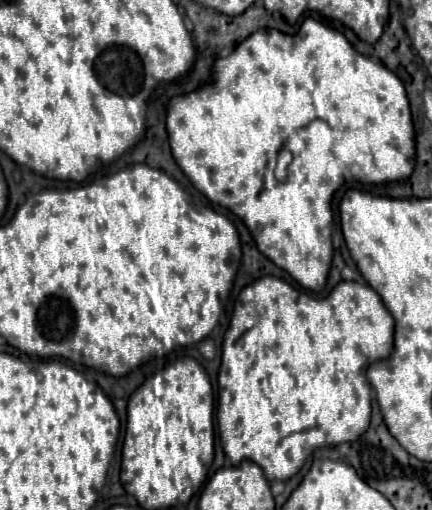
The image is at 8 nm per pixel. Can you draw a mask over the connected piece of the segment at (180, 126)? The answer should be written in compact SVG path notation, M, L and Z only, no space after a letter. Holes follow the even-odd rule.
M305 18L295 34L283 34L275 28L261 28L247 36L241 44L233 48L233 52L227 58L217 58L213 64L213 84L201 84L197 90L189 94L181 94L169 100L167 104L167 134L169 134L169 144L171 144L171 154L179 168L185 172L185 176L193 182L193 186L205 194L211 202L221 204L229 208L233 214L237 214L249 232L253 234L253 240L271 262L275 262L279 268L287 270L303 288L307 290L321 290L327 280L327 272L331 266L331 256L333 256L333 246L331 246L331 222L333 222L333 212L331 212L331 198L333 192L347 180L357 180L357 182L367 182L367 184L383 184L385 180L401 180L401 176L409 176L409 168L413 168L413 122L411 122L411 110L409 110L409 100L405 94L405 88L401 80L383 64L361 56L353 46L347 42L347 38L317 22L315 18ZM281 148L287 148L293 154L293 160L287 168L287 178L285 182L275 180L275 160L277 152Z

